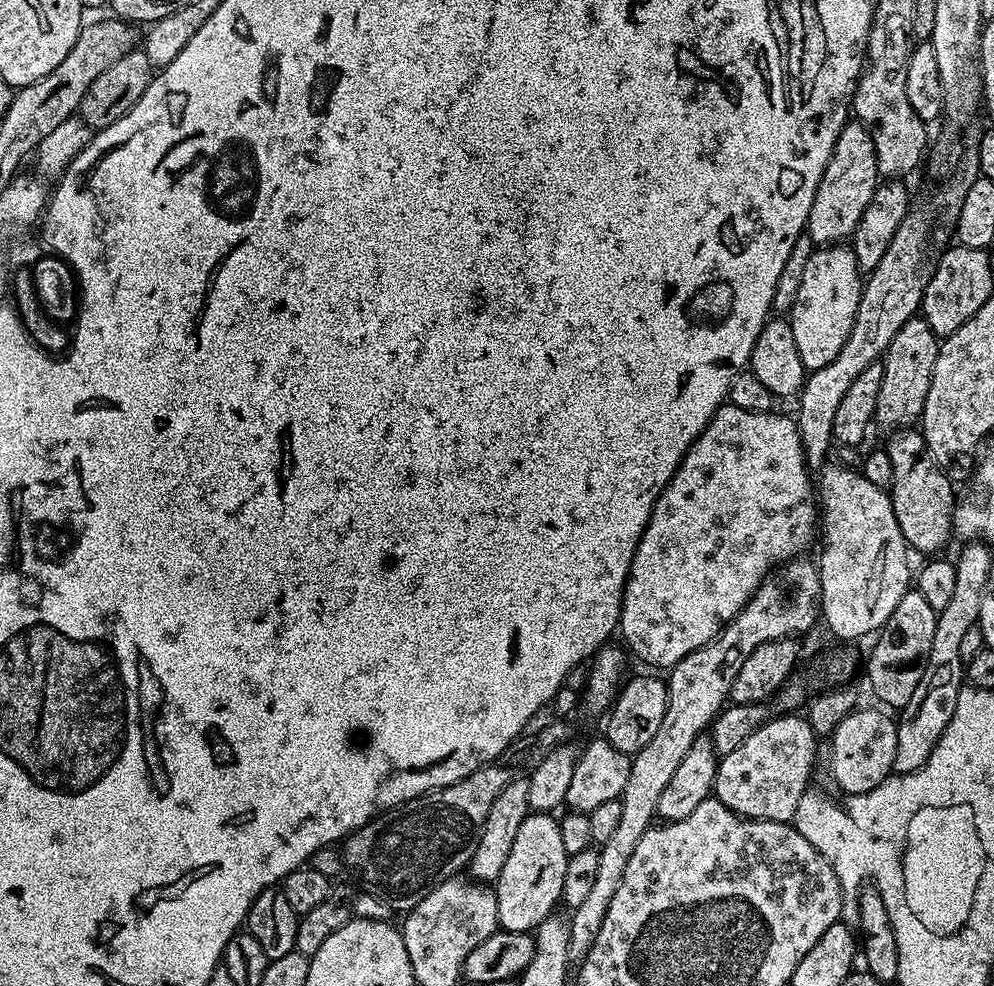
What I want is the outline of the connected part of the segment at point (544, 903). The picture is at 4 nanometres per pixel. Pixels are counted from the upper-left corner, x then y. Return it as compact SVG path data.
M532 812L523 822L514 838L514 847L506 857L506 866L502 874L494 881L494 891L498 902L499 927L506 932L532 932L547 916L553 915L561 903L562 878L566 878L566 847L562 844L560 821L555 815L547 812Z

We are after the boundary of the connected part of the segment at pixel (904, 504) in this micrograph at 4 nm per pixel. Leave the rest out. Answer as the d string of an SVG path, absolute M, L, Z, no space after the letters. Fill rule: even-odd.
M900 430L889 444L886 450L890 454L890 467L894 470L894 478L890 495L894 508L894 515L898 520L898 527L902 532L902 538L909 549L917 548L920 552L932 552L928 554L940 554L948 544L948 539L953 539L952 510L952 484L948 476L943 472L941 465L928 449L923 435L919 431Z

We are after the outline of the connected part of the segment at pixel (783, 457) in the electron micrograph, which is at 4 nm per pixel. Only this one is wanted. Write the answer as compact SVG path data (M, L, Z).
M727 402L721 404L720 409L713 414L708 425L702 430L700 437L684 455L680 469L660 491L659 498L654 502L654 510L650 514L650 522L636 547L628 581L624 587L624 601L618 625L619 635L624 635L623 643L627 651L631 655L633 652L638 659L645 660L646 663L653 664L656 668L671 669L673 664L682 662L686 654L709 644L744 609L746 602L750 602L750 598L756 593L760 583L767 578L773 568L786 564L789 560L803 557L807 553L804 551L811 546L812 539L815 536L817 539L818 536L818 500L814 495L813 477L811 480L808 475L810 475L810 469L808 460L804 456L802 438L795 419L791 415L783 416L779 410L751 412Z

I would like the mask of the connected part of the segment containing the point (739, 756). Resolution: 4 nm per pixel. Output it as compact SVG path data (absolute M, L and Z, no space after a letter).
M780 714L756 728L730 754L719 757L716 765L715 799L747 820L791 821L804 792L809 791L812 763L816 760L818 737L800 714Z

